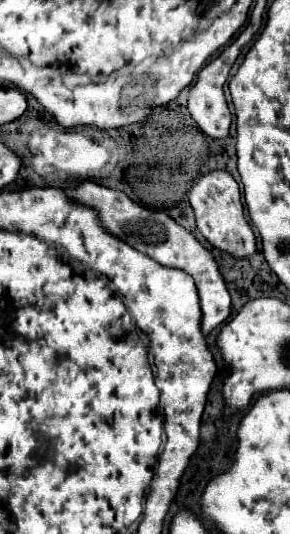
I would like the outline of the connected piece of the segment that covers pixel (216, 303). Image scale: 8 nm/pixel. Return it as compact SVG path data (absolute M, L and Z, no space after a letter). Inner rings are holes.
M85 181L75 189L65 189L65 193L73 201L79 201L83 205L97 209L103 227L107 231L111 231L113 235L117 235L119 239L123 239L125 243L129 243L131 247L135 247L137 251L149 255L151 259L155 259L157 263L161 263L165 267L183 269L185 273L189 273L195 279L199 299L201 299L201 311L203 311L201 327L203 327L205 335L227 321L227 317L231 315L231 295L227 291L223 275L219 273L217 261L213 259L209 249L205 249L187 229L183 229L177 221L173 221L165 211L147 209L147 207L135 203L133 199L129 199L123 191L115 191L115 189L97 185L93 181Z

